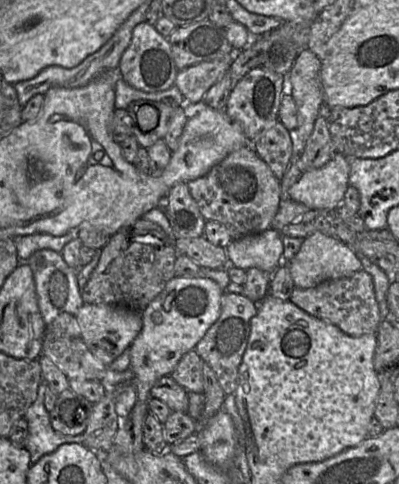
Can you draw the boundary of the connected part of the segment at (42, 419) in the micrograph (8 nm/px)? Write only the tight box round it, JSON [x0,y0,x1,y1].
[23,382,83,466]

